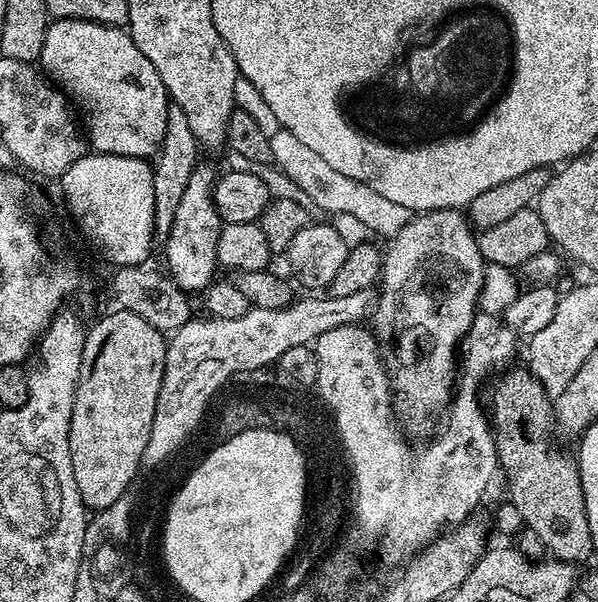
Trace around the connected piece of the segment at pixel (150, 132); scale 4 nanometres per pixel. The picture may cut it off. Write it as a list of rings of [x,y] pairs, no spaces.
[[[52,20],[38,64],[47,79],[62,89],[75,111],[84,115],[91,151],[139,160],[157,155],[166,134],[168,91],[158,78],[158,70],[150,66],[150,58],[132,41],[131,32],[89,20]]]

